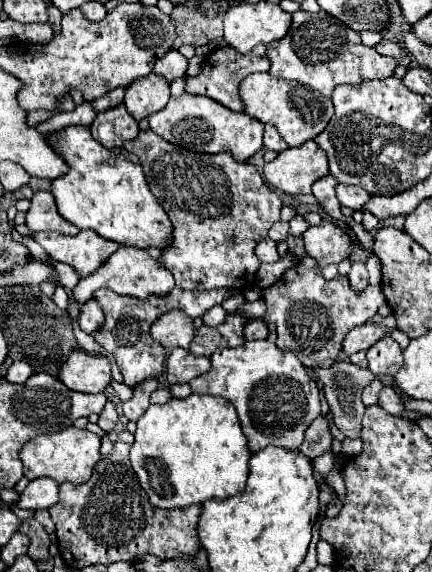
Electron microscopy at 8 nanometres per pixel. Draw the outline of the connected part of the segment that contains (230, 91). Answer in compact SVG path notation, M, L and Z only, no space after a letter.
M257 45L253 51L249 51L245 55L235 51L233 47L221 47L207 55L205 65L197 77L187 77L185 91L191 95L205 95L209 99L215 99L217 103L229 107L231 111L243 111L243 101L239 99L237 87L247 75L257 73L257 71L269 71L269 59L267 59L265 45Z

